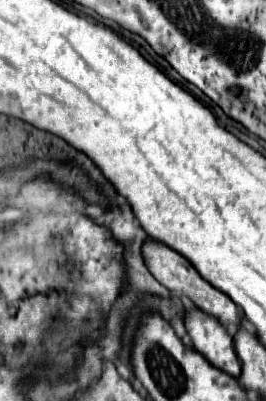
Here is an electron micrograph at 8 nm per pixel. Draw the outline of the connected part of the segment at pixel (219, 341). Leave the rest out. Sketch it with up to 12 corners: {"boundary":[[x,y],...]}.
{"boundary":[[196,309],[184,327],[200,355],[240,377],[234,337]]}

